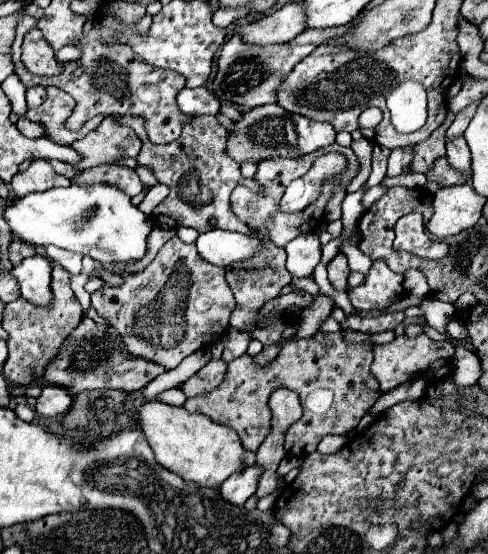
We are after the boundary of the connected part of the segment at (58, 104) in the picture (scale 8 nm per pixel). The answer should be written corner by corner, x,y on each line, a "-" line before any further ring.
48,86
44,104
38,108
29,109
26,118
32,122
42,122
46,126
46,136
52,142
72,144
72,142
84,138
90,130
98,128
98,124
104,120
102,116
94,116
78,132
68,130
64,124
66,124
68,116
74,112
74,106
76,106
76,102
70,94
66,94
64,90
60,90
56,86

